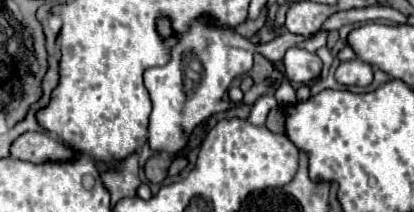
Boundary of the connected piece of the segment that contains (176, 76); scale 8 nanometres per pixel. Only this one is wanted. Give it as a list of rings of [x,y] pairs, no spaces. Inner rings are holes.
[[[159,16],[157,32],[163,40],[175,38],[175,44],[169,50],[169,62],[165,66],[145,70],[145,86],[153,102],[149,118],[149,144],[155,152],[177,154],[187,146],[195,126],[211,114],[227,108],[223,94],[235,76],[251,70],[255,46],[233,28],[217,24],[211,16],[195,18],[183,34],[173,30],[169,16]]]

